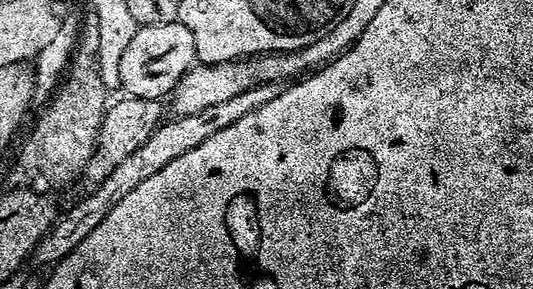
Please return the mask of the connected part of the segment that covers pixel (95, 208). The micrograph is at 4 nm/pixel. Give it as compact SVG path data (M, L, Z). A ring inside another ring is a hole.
M268 81L266 84L254 85L250 90L234 95L233 98L226 99L225 102L216 103L211 107L206 107L203 111L195 112L194 115L175 116L171 118L172 121L161 122L142 147L138 147L137 151L122 159L122 162L114 167L114 170L106 179L95 184L93 188L95 190L90 195L74 204L65 216L63 214L57 220L47 236L40 240L32 250L31 265L40 267L49 264L48 266L51 266L61 261L82 239L86 239L86 236L90 235L102 223L102 219L114 209L115 204L124 198L129 191L134 191L139 183L150 179L151 175L160 171L162 167L166 167L166 164L170 161L178 159L180 155L198 147L200 143L204 143L215 132L222 131L223 127L236 123L238 119L242 119L242 116L248 115L250 111L257 110L258 107L270 103L271 100L276 99L281 94L283 88L281 82Z

